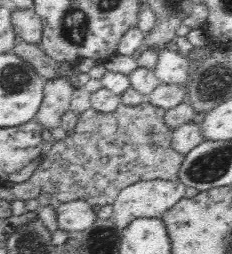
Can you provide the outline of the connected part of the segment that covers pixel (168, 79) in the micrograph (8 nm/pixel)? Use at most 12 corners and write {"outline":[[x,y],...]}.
{"outline":[[174,47],[160,52],[153,70],[161,84],[185,85],[191,62]]}

